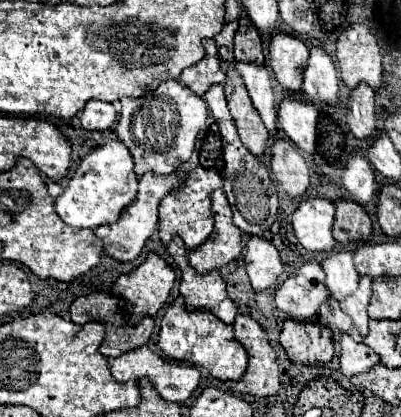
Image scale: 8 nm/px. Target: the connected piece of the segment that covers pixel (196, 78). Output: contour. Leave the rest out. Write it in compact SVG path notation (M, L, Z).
M207 38L207 40L203 40L203 46L205 46L203 60L199 60L193 66L189 66L179 76L179 82L185 84L185 86L189 86L191 90L199 92L199 96L203 96L209 90L209 86L223 84L225 78L227 78L225 72L221 70L221 64L219 64L219 54L217 54L215 40Z

